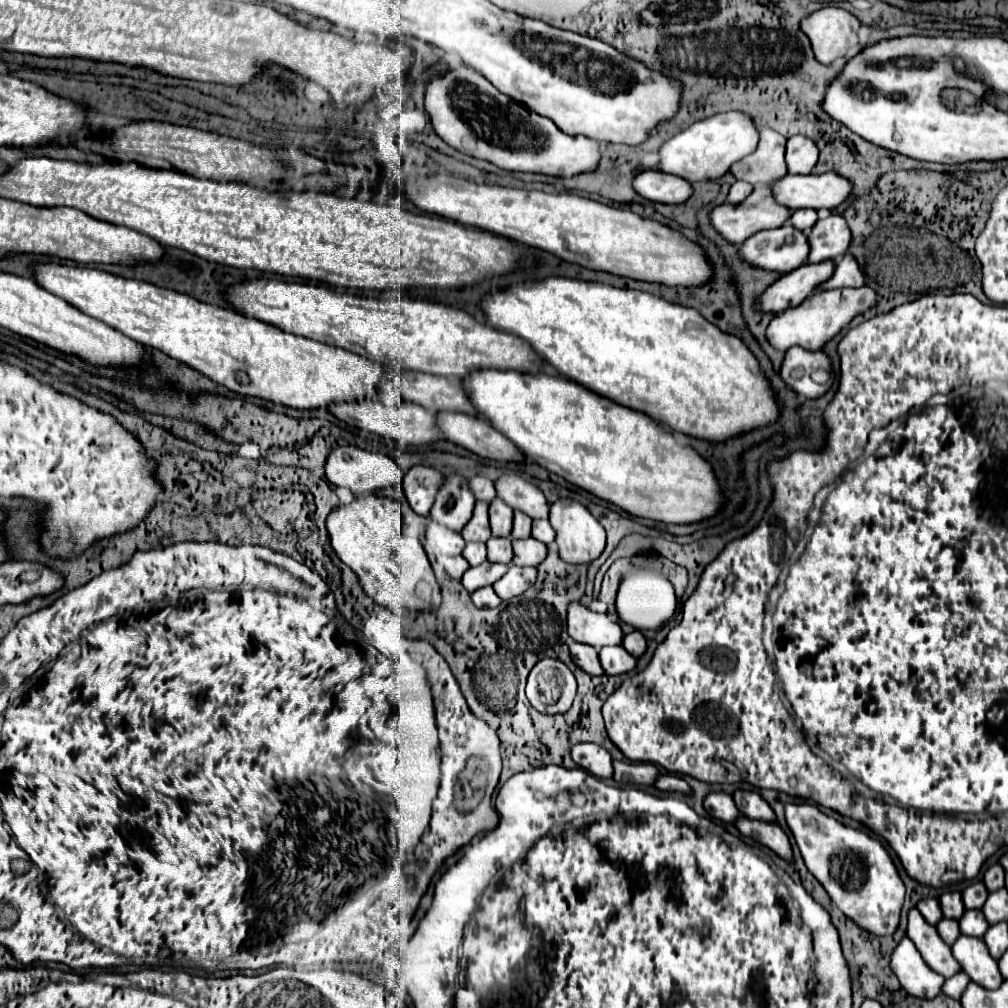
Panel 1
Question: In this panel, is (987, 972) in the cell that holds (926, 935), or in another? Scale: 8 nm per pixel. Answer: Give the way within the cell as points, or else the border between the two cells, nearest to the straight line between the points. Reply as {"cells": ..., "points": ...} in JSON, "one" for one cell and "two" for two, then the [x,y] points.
{"cells":"two","points":[[952,947],[953,956],[961,965],[962,971]]}

